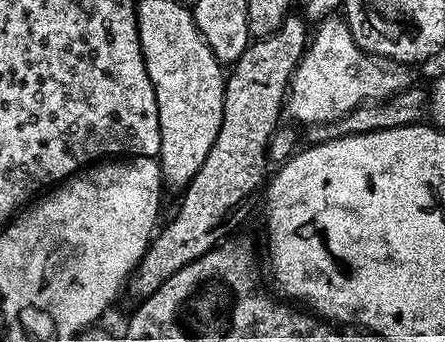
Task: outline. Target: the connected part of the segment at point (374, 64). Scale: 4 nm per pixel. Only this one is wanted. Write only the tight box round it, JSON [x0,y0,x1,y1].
[287,16,411,127]

